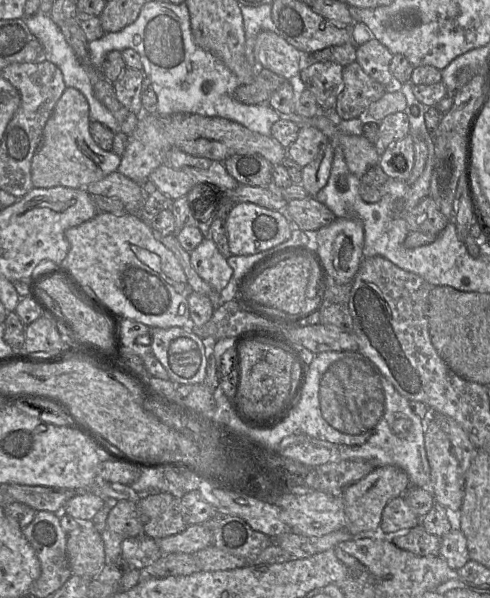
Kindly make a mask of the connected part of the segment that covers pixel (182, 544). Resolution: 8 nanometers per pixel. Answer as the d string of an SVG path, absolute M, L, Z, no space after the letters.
M203 524L188 525L182 532L156 539L163 554L193 554L212 545L210 530Z

